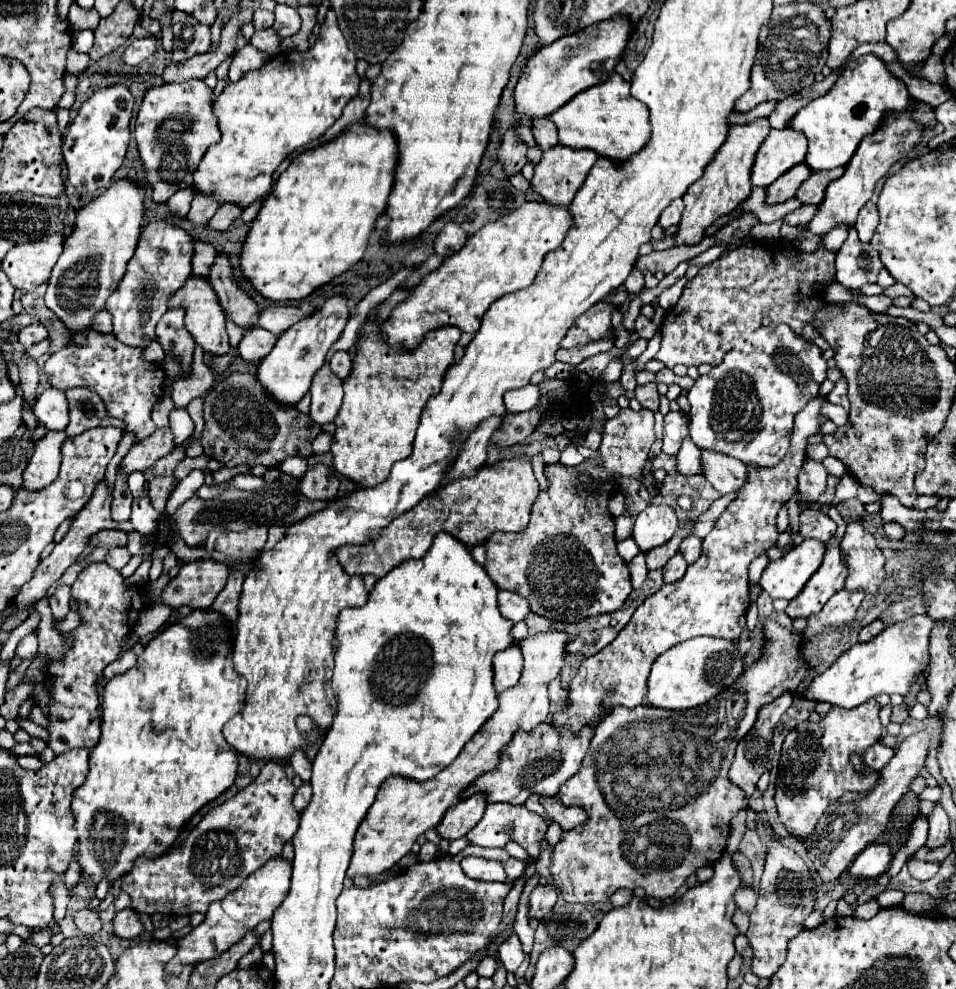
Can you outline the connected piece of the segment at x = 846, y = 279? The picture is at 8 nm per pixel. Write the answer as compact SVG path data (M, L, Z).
M851 228L847 240L835 254L837 282L849 290L859 290L867 282L875 282L879 270L883 268L879 254L871 248L871 244L861 242L857 238L857 230Z

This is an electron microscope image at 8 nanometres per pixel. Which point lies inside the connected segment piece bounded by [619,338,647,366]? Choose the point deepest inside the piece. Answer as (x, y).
(638, 348)

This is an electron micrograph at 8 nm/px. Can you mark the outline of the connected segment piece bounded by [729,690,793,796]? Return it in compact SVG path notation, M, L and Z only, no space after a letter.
M787 690L785 694L777 696L773 702L761 706L755 726L751 728L751 732L749 732L749 734L739 742L739 746L737 746L737 754L735 754L735 760L733 760L733 764L731 764L729 778L731 778L735 784L739 784L739 786L745 790L747 796L753 794L759 776L761 776L763 772L769 772L769 770L771 770L771 758L773 758L771 736L773 736L773 728L775 728L775 724L779 722L779 718L783 716L783 712L791 706L791 702L793 702L793 692Z

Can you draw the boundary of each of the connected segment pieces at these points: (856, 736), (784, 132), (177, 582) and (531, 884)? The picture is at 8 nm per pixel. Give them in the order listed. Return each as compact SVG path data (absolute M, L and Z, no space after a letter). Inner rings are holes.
M867 700L853 710L841 710L833 706L819 722L801 722L787 734L779 758L775 802L783 826L803 844L809 834L813 834L821 814L831 802L841 798L847 790L863 794L877 786L879 774L871 772L869 768L867 772L857 772L851 764L851 756L857 754L863 758L863 752L881 740L879 708L881 706L875 700Z
M789 126L771 130L755 156L751 170L753 186L769 186L789 168L803 162L805 146L805 136L797 134L797 130L789 130Z
M195 560L195 562L185 562L179 568L179 574L169 582L169 586L163 590L161 600L169 604L171 608L179 606L189 606L189 608L209 608L217 594L223 590L225 582L229 576L229 568L217 560Z
M535 873L524 885L523 892L520 896L518 910L514 921L514 933L520 939L523 951L529 955L534 944L535 931L529 926L528 911L529 911L529 896L536 885L538 885L540 875Z

